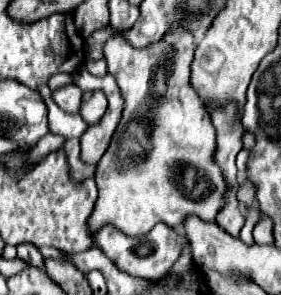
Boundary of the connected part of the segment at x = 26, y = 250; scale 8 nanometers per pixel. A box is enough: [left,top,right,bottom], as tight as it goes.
[16,242,44,268]

